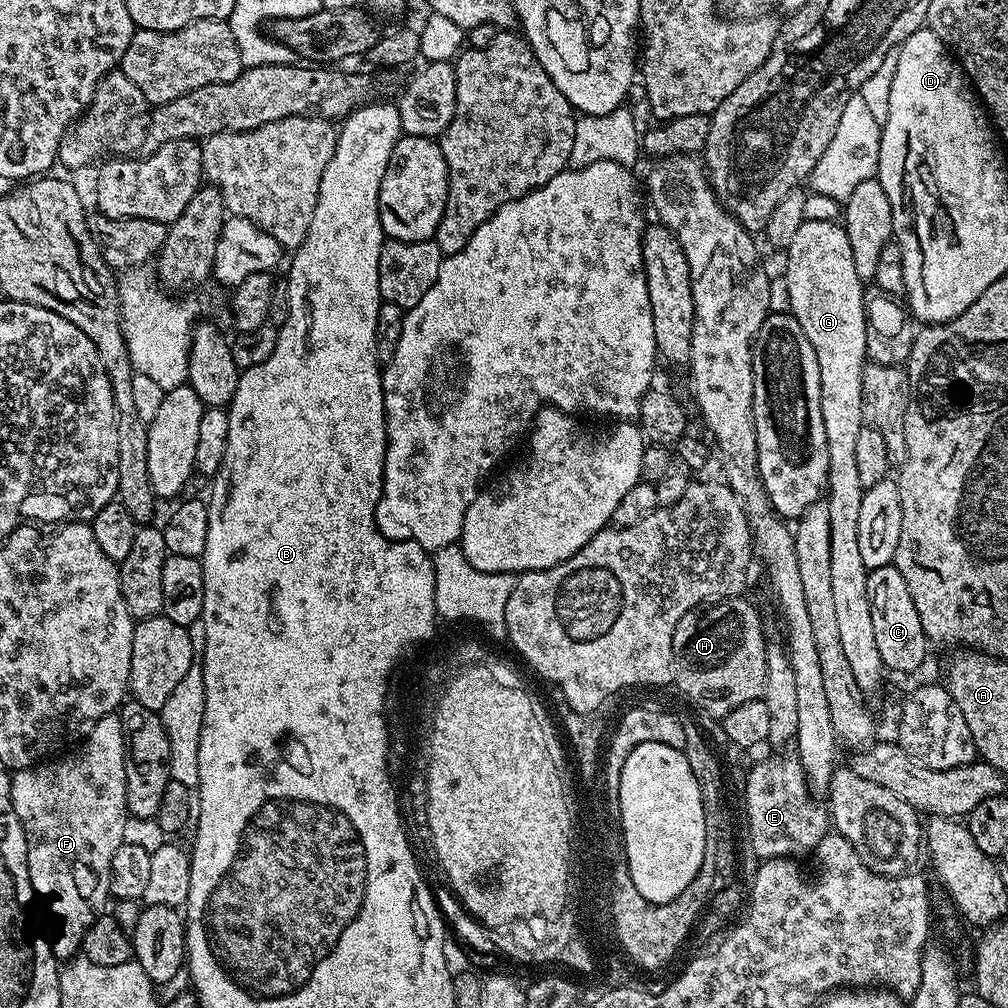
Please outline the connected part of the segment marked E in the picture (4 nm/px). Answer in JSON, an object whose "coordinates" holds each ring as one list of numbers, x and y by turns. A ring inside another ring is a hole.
{"coordinates":[[795,754,768,756,749,770,744,780,744,816,748,819,748,840,752,843,752,852,760,856,761,861,801,858,807,852,808,855,815,853,818,842,822,842,822,838,830,831,827,807,808,789,800,757]]}

